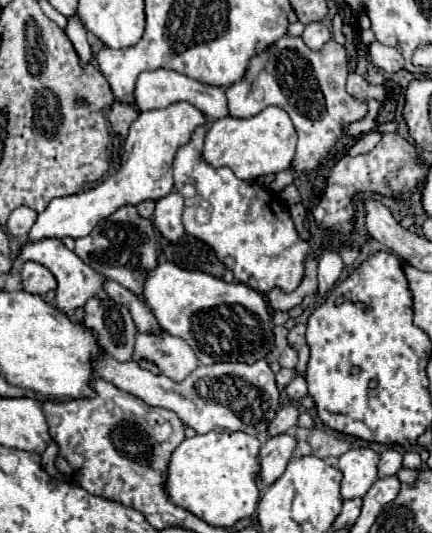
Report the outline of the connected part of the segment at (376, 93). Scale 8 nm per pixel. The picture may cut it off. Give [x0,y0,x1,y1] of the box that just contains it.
[347,74,387,102]

